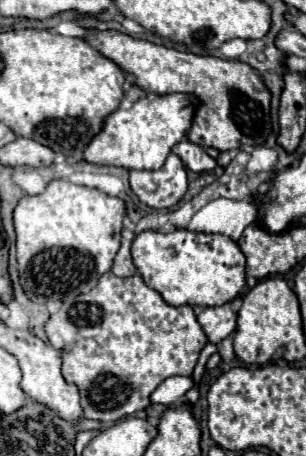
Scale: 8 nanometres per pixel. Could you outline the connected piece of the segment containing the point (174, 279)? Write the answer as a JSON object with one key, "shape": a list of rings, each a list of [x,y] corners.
{"shape":[[[174,230],[168,234],[140,232],[132,242],[132,258],[144,282],[160,292],[170,306],[220,306],[248,292],[246,258],[240,246],[228,236]]]}

